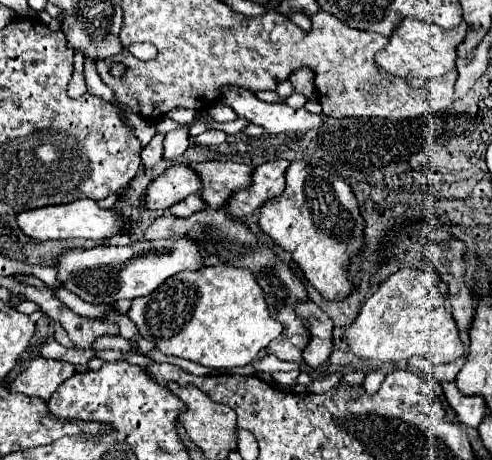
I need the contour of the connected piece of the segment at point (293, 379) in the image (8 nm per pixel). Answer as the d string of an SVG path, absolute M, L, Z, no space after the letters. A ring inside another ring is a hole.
M287 371L287 373L273 373L271 377L277 385L293 387L293 385L297 385L297 375L299 375L299 371Z

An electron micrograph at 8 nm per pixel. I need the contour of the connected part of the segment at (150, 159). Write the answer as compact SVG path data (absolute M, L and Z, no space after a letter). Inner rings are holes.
M155 133L155 137L149 141L147 147L143 147L141 151L141 159L145 167L155 167L161 161L161 153L163 153L163 133Z

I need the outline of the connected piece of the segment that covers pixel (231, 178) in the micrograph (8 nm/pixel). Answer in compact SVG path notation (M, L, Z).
M207 161L191 163L199 173L203 183L203 199L211 209L223 209L229 205L229 199L251 185L251 167L233 163L233 161Z

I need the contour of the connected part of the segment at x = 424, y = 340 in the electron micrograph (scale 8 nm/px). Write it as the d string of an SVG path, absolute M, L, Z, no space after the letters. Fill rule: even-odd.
M401 269L389 275L361 305L357 319L345 331L345 339L357 357L383 363L403 363L413 355L423 355L433 365L439 365L451 363L465 353L455 321L439 295L439 281L429 273L415 269Z

